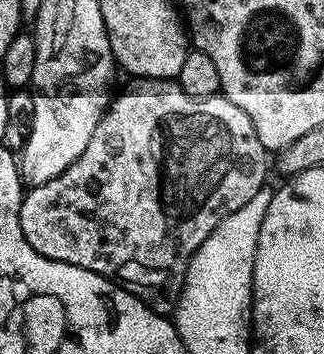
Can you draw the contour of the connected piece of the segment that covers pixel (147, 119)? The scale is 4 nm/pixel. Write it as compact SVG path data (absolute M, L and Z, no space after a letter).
M137 79L132 83L134 85L130 89L123 90L118 97L116 94L110 100L103 119L99 119L99 127L95 127L95 135L91 135L91 143L87 143L87 151L83 151L83 155L79 155L79 159L75 159L75 163L71 163L71 167L67 167L63 175L42 185L32 186L24 194L21 223L23 235L39 255L46 256L53 262L71 263L75 267L83 267L87 271L95 271L107 278L116 279L126 286L136 287L150 302L155 303L158 310L169 311L174 308L175 302L181 296L181 288L185 285L185 273L189 270L189 261L199 251L207 235L211 235L215 227L219 227L224 217L246 205L251 195L255 195L266 184L265 176L269 173L271 153L263 147L247 111L228 101L224 95L211 97L187 95L187 91L183 91L173 79Z

